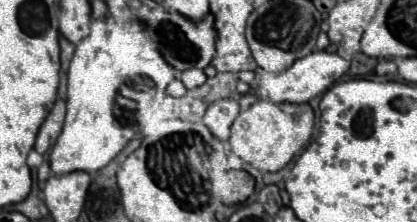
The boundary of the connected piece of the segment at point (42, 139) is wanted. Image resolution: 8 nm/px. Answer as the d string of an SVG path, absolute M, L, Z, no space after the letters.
M56 100L54 108L46 116L46 120L40 126L38 136L36 136L36 146L34 148L40 154L46 154L54 146L54 142L56 142L60 130L62 130L62 124L64 124L64 116L66 116L66 102L64 100Z

